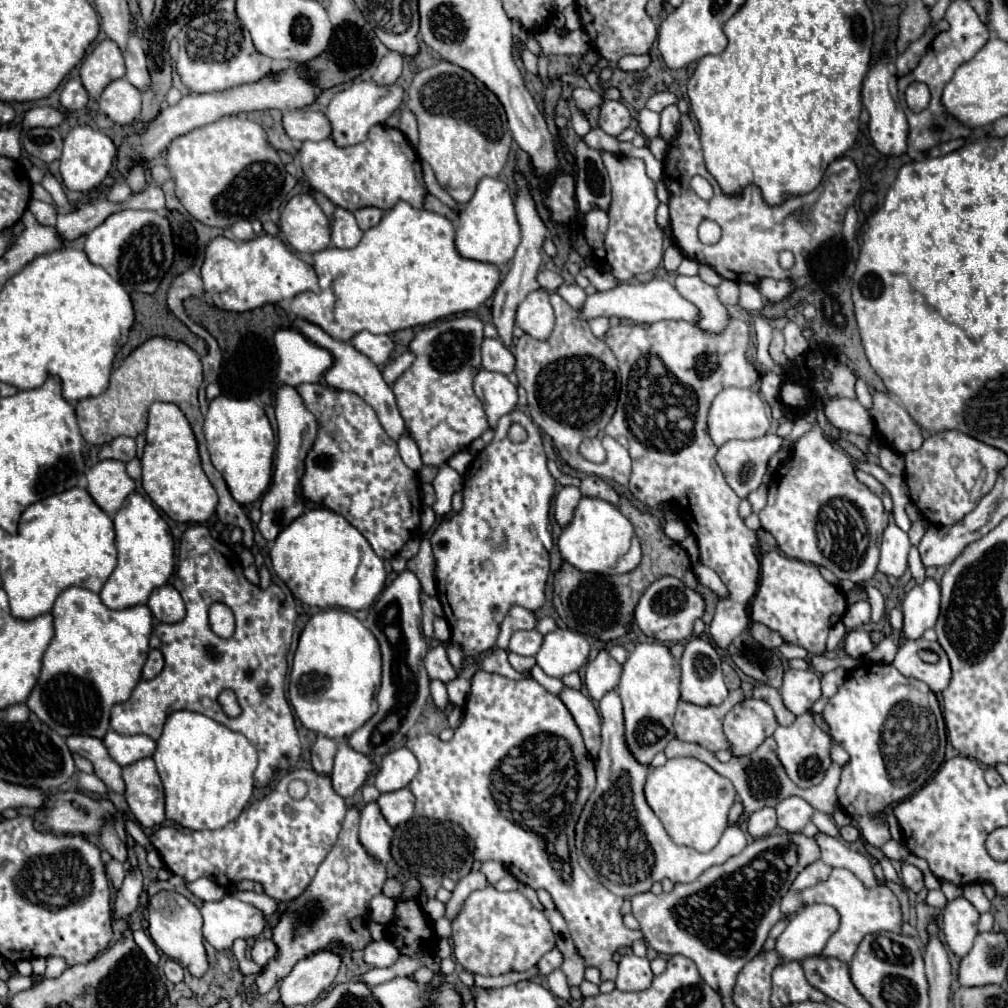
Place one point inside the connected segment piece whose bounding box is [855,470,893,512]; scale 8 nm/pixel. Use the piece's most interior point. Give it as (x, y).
(876, 487)

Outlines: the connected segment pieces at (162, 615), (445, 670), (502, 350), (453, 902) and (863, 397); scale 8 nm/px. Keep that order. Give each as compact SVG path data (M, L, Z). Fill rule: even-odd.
M171 584L157 588L147 606L151 608L153 616L163 624L177 624L185 618L185 604L181 600L181 594Z
M441 644L427 652L425 668L429 672L429 678L439 678L443 682L449 682L449 680L453 680L457 676L451 662L449 662L449 658L447 658L447 652L445 652L445 648Z
M483 338L483 342L481 342L481 358L483 358L481 366L485 370L511 374L513 368L515 368L513 354L497 338Z
M479 870L469 872L465 878L461 878L461 880L457 882L457 886L455 886L455 890L453 890L449 902L445 904L445 916L447 916L449 920L453 920L453 916L457 916L461 904L465 902L465 898L467 898L471 892L475 892L475 890L483 890L485 886L487 886L487 878L485 878Z
M859 378L857 386L855 386L855 392L857 392L857 400L859 400L865 408L869 408L869 406L871 406L871 394L869 394L869 386L865 384L863 378Z

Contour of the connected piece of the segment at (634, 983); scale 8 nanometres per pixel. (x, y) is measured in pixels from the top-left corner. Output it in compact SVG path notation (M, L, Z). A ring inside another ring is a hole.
M625 954L619 962L619 976L615 986L619 990L641 992L647 990L653 982L653 972L647 958L637 958L635 954Z

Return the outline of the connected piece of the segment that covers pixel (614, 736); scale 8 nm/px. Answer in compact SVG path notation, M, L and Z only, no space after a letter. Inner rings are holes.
M609 690L601 702L601 750L597 760L597 786L589 796L577 826L575 826L575 844L579 864L585 872L601 882L607 890L621 898L649 892L655 882L669 878L675 884L693 882L703 874L703 870L727 862L731 856L737 856L745 846L747 838L739 826L729 826L719 844L701 854L687 846L677 846L667 836L663 824L649 808L643 796L643 784L647 768L637 764L629 750L625 748L623 736L623 708L617 690ZM655 850L657 850L657 870L655 870Z

